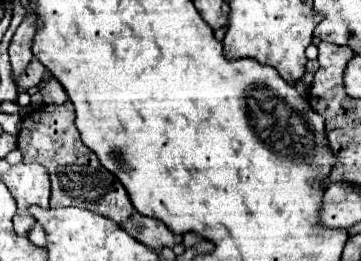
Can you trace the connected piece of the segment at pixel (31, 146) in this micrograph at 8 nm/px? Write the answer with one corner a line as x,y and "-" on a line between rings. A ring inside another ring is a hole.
71,101
61,105
45,105
27,115
23,119
17,143
25,163
41,163
47,167
51,177
51,207
83,207
105,215
115,223
123,223
129,215
133,215
135,209
121,181
117,181
117,177
99,163
97,155
83,145
75,127
75,111

